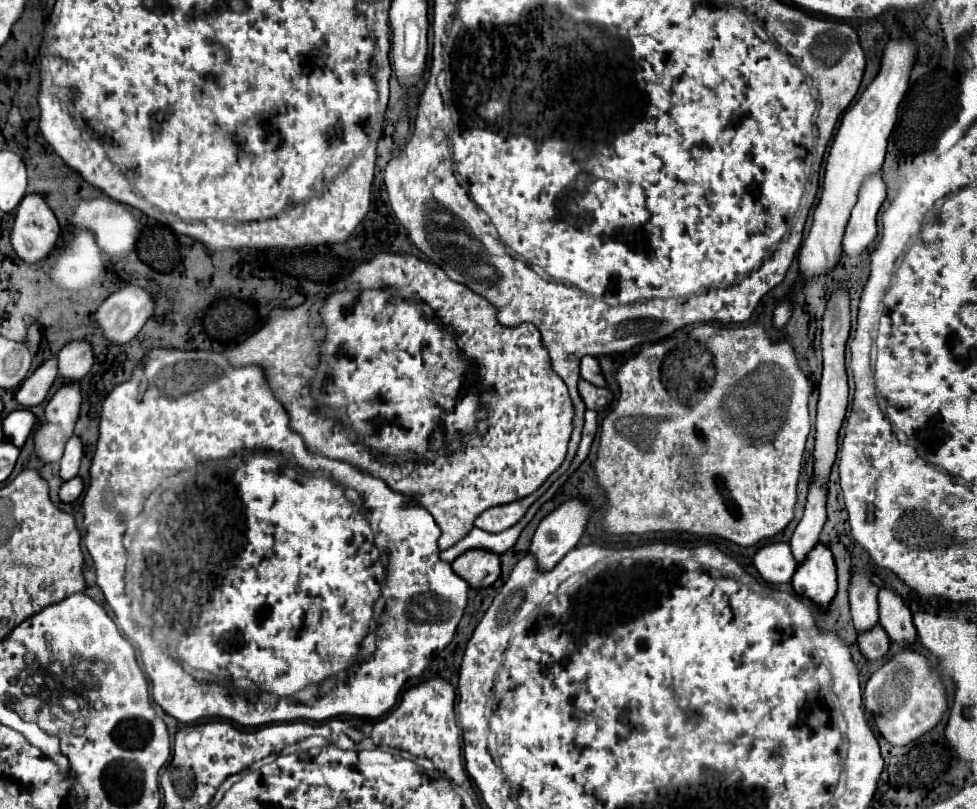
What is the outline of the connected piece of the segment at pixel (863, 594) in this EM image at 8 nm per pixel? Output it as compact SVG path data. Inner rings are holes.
M862 574L852 576L850 584L850 606L852 606L852 620L858 634L868 632L878 624L878 588L864 578Z

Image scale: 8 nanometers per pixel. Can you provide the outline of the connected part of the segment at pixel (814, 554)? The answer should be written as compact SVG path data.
M818 544L796 570L792 586L798 596L812 600L822 612L826 612L836 596L836 566L832 552Z

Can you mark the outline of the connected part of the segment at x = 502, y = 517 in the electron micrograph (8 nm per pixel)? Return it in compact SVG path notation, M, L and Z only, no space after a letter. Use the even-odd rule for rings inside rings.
M546 482L542 488L538 488L532 496L526 496L526 498L520 498L518 502L508 502L506 506L494 506L490 510L484 510L476 520L474 520L474 526L486 530L486 532L502 532L510 526L514 526L522 516L524 512L530 508L530 504L544 494L544 490L550 486L550 482Z

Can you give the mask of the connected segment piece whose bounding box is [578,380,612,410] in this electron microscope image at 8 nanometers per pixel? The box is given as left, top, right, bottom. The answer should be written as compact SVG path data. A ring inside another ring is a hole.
M580 380L580 382L578 382L578 392L580 392L580 396L582 396L582 400L584 400L584 404L586 404L588 410L598 410L596 400L598 400L600 396L612 400L612 392L610 392L608 388L598 388L598 386L594 386L594 384L586 382L586 380Z

